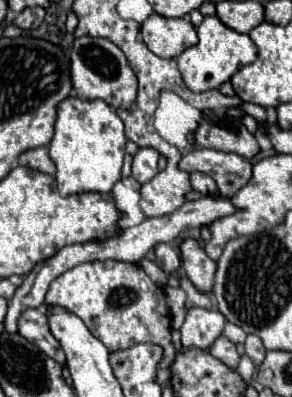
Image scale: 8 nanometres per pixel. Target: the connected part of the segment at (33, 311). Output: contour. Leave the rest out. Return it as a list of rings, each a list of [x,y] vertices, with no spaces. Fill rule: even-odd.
[[[29,308],[19,318],[19,334],[39,346],[47,356],[55,358],[59,364],[65,364],[65,354],[61,352],[59,342],[49,332],[49,320],[45,310],[41,308]]]

